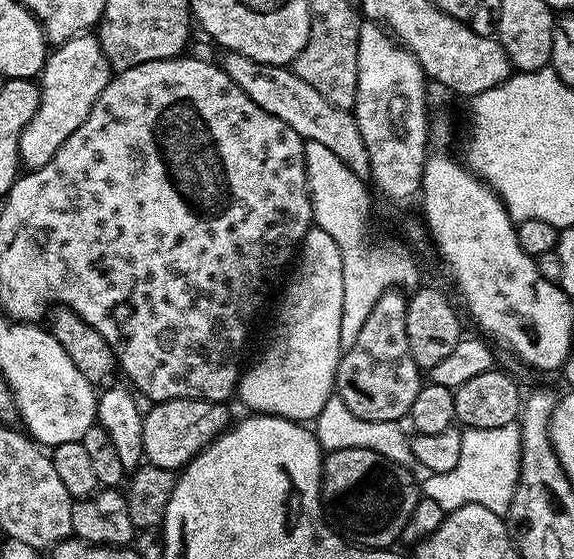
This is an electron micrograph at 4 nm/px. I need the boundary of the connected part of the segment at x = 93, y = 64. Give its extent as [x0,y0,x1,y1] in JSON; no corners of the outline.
[18,36,112,170]

